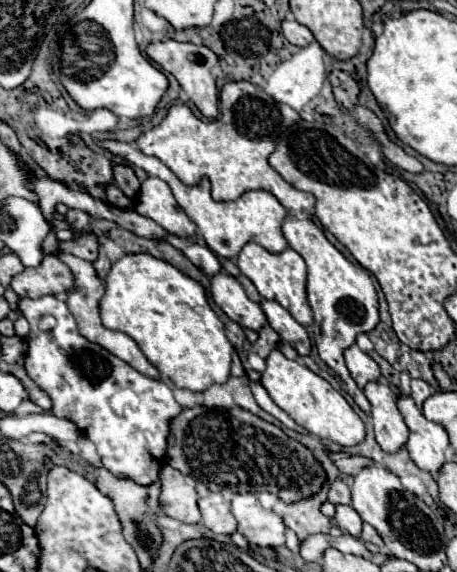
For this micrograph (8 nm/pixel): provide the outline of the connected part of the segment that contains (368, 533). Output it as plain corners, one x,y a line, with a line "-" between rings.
363,524
363,536
361,536
365,542
371,542
371,544
375,544
377,548
383,548
383,540
381,540
381,536
377,534
377,530
373,528
373,526
369,526
369,524

